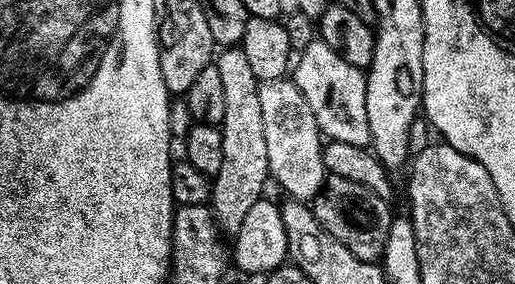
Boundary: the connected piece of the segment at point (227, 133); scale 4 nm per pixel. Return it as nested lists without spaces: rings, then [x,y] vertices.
[[[224,47],[215,54],[214,64],[218,67],[218,76],[222,79],[222,92],[226,95],[226,115],[222,126],[222,167],[218,175],[211,178],[212,195],[210,208],[216,217],[216,223],[225,234],[234,235],[242,227],[250,207],[264,196],[264,184],[269,184],[268,160],[266,159],[266,130],[262,128],[262,103],[258,100],[261,82],[257,81],[244,50],[239,47]]]

